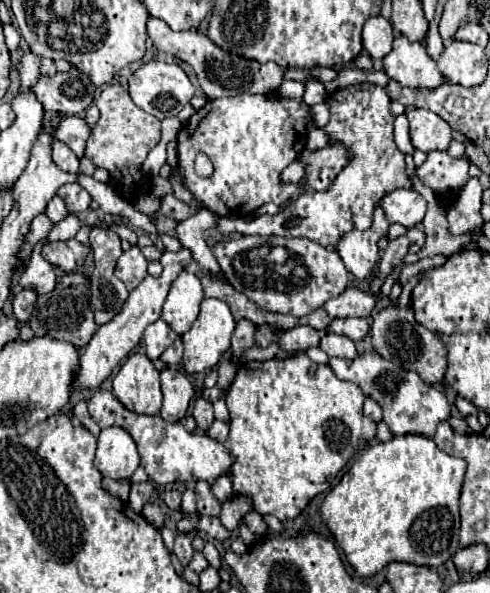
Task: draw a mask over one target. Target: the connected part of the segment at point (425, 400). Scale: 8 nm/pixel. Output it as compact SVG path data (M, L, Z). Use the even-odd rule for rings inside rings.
M362 353L358 359L330 359L328 363L338 379L356 383L366 395L370 395L384 411L384 421L388 423L392 435L424 435L428 439L434 437L436 427L440 421L450 417L450 403L444 393L434 389L432 385L424 383L418 373L404 371L394 367L392 361L382 359L378 353Z

